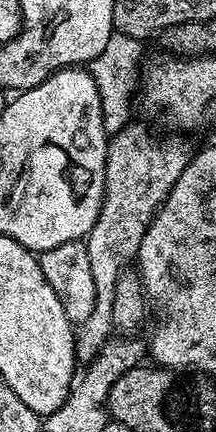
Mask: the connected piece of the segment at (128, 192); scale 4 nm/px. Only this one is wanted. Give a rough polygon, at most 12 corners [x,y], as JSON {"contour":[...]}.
{"contour":[[129,122],[111,136],[86,237],[87,365],[113,338],[114,289],[194,147]]}

